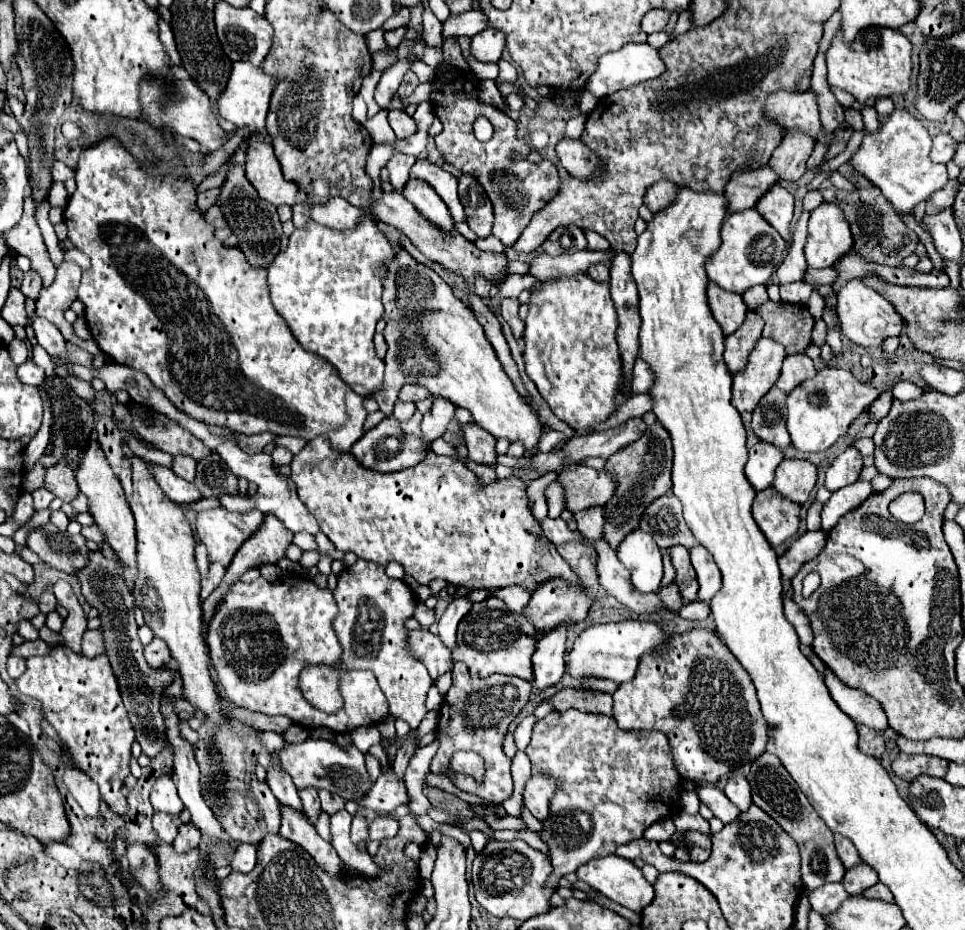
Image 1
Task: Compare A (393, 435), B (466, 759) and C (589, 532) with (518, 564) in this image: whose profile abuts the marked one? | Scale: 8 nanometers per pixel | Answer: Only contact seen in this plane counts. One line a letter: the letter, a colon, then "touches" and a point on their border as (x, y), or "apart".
A: touches (382, 471)
B: apart
C: apart

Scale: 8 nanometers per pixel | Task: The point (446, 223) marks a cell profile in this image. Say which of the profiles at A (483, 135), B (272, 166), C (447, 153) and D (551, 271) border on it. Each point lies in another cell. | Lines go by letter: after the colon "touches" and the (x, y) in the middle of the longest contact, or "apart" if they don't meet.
A: apart
B: apart
C: apart
D: apart

